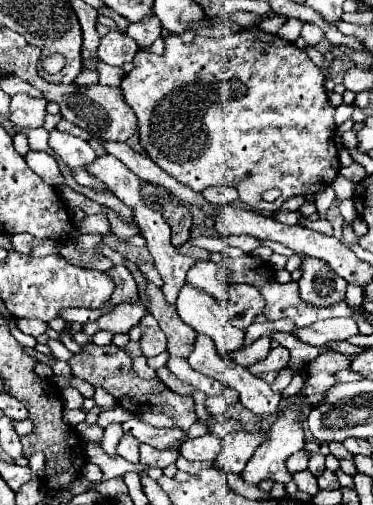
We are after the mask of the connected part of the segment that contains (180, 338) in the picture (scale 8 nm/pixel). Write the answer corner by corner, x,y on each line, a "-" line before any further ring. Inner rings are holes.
148,283
146,293
152,303
150,311
158,319
160,329
164,331
168,339
168,353
178,355
178,357
188,357
190,345
194,345
196,331
188,327
180,317
170,317
170,309
166,309
166,301
162,301
162,291
154,283

